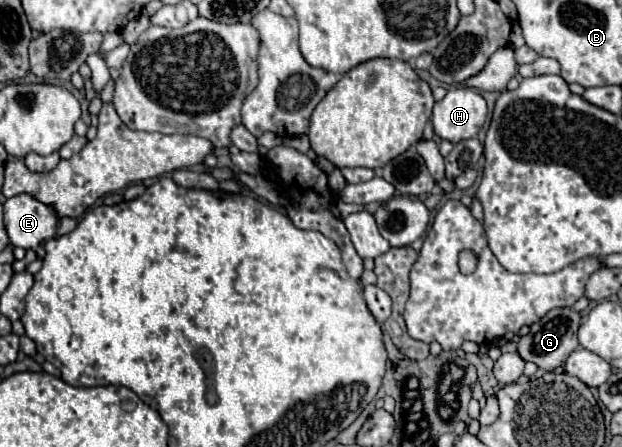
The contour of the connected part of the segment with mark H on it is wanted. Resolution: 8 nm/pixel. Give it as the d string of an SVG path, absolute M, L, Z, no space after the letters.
M453 87L433 107L433 127L441 139L459 143L479 133L487 119L485 99L467 87Z

